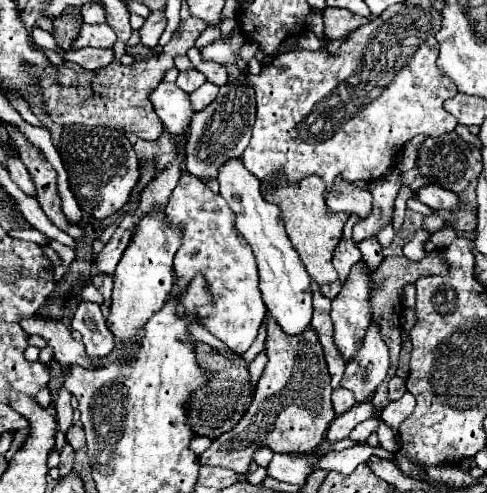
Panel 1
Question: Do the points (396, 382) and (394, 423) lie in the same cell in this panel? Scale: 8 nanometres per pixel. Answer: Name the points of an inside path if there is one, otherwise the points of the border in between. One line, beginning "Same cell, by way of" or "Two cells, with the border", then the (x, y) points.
Two cells, with the border (389, 401), (398, 401), (400, 398), (402, 398), (402, 396), (404, 396), (404, 394), (406, 394), (407, 391)

